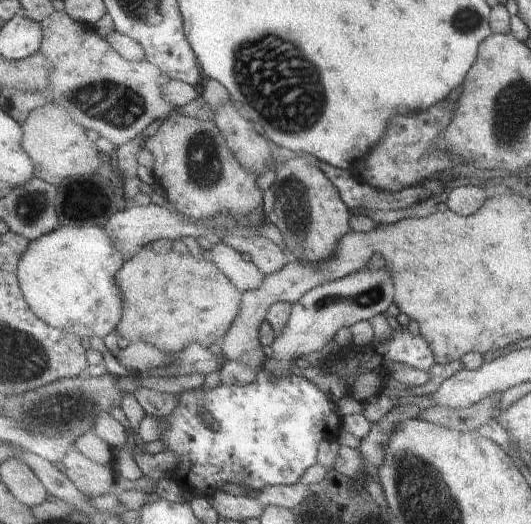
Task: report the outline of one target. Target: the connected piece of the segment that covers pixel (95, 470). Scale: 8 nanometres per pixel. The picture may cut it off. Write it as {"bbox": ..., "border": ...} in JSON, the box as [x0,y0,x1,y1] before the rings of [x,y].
{"bbox":[62,447,117,499],"border":[[[75,447],[68,450],[62,463],[71,481],[91,499],[115,491],[117,477],[114,476],[112,467],[95,463]]]}

